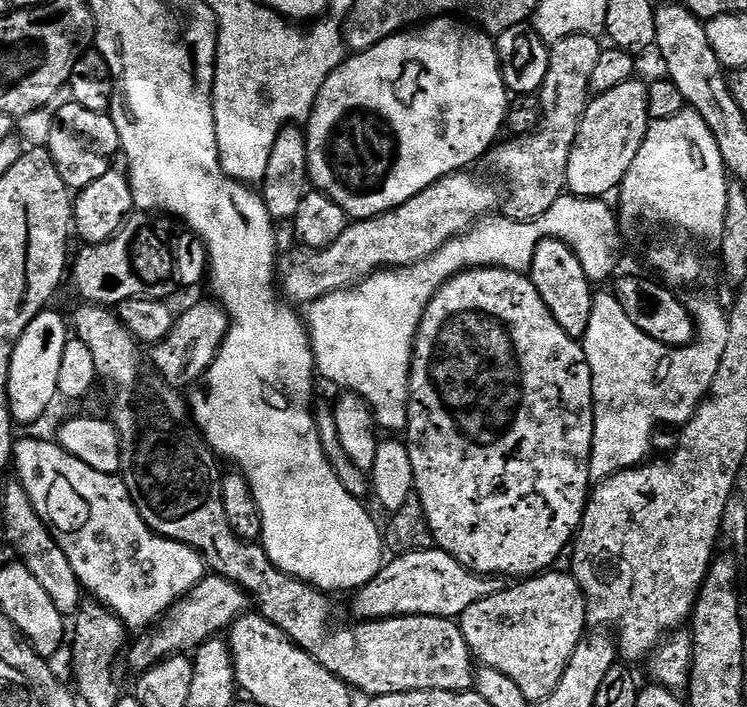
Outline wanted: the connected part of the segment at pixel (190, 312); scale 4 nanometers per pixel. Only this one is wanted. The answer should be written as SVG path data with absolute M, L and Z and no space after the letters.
M211 303L196 304L193 308L186 309L181 316L179 313L173 319L170 334L166 334L166 338L162 338L160 343L151 349L151 367L165 382L177 390L187 389L203 377L204 371L214 362L228 333L230 323L228 313L220 307L219 303Z

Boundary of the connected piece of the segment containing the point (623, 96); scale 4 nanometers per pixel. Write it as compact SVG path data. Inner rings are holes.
M640 78L622 82L622 86L614 86L614 90L606 90L606 94L601 96L593 95L580 120L578 134L574 138L574 146L570 150L570 162L566 166L567 191L573 196L585 198L611 197L611 192L613 195L626 178L626 170L630 170L630 162L634 162L634 158L646 138L649 123L648 84L640 81Z

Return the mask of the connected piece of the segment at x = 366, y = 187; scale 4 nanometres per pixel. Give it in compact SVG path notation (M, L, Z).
M437 18L429 20L411 30L405 30L397 35L378 42L364 52L349 55L343 64L332 71L330 78L320 87L318 98L314 102L312 112L306 121L308 140L308 178L311 187L326 195L353 221L369 220L389 212L391 208L410 202L422 190L438 183L443 176L451 176L454 172L467 169L476 159L487 157L490 149L497 143L500 128L505 127L510 107L510 93L504 85L500 73L500 59L496 53L496 42L487 32L465 22L460 18Z

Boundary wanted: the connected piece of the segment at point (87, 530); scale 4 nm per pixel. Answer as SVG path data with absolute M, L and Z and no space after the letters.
M17 439L12 458L15 479L24 487L26 494L30 494L30 502L38 518L52 529L52 537L58 542L62 554L70 558L70 566L74 566L74 574L78 574L81 589L91 599L99 600L109 608L124 623L125 629L151 629L177 600L188 595L188 591L204 579L206 569L200 554L190 546L168 540L148 528L119 475L102 474L86 466L86 462L78 462L78 458L61 448L59 443L52 441L51 444L48 440Z

